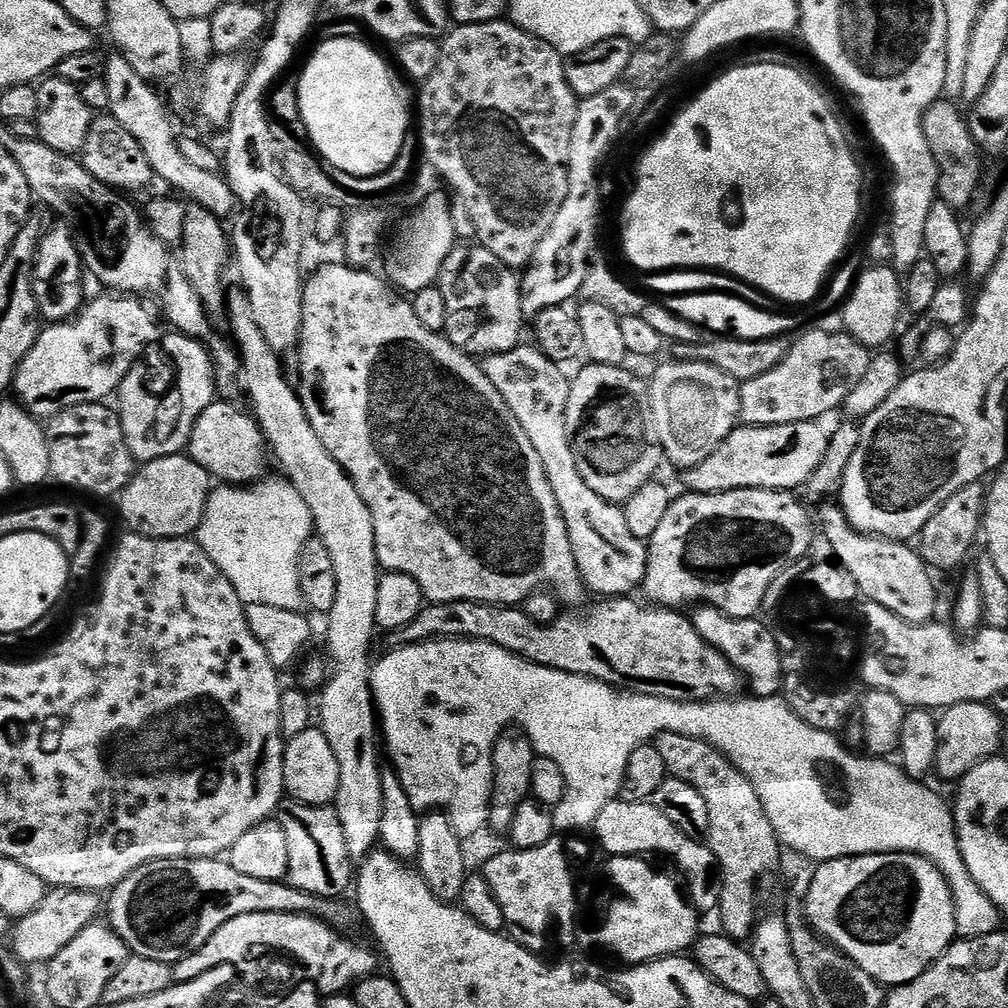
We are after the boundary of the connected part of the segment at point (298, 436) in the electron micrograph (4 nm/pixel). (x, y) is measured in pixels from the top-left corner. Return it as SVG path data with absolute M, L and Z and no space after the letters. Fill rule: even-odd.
M235 290L229 291L226 296L226 317L232 323L232 336L236 339L234 348L240 358L240 375L238 377L239 383L242 385L242 392L248 395L250 411L252 417L256 420L257 426L262 430L264 435L265 445L270 449L274 460L280 463L279 471L282 473L283 479L289 480L294 486L294 490L298 490L298 494L302 496L302 502L306 502L306 506L310 508L312 515L312 526L315 535L319 536L322 542L326 542L326 550L330 550L330 562L333 563L334 578L336 579L338 592L334 594L334 606L330 606L330 610L326 614L328 620L328 629L324 632L324 644L328 647L328 656L326 655L326 664L330 671L327 673L323 688L319 689L318 696L320 696L320 704L318 700L318 726L322 730L322 734L326 734L326 742L330 742L330 747L334 750L334 758L338 761L338 794L334 801L334 807L338 814L338 822L342 822L342 834L346 838L346 850L350 853L353 861L363 861L364 857L373 851L374 846L379 845L380 835L378 834L379 821L382 819L382 784L380 782L380 774L382 765L380 765L380 754L376 750L376 740L378 744L378 713L375 703L372 698L372 674L370 671L370 659L368 655L372 652L372 635L378 632L376 627L376 619L374 618L374 602L378 600L378 582L382 575L382 569L376 562L376 539L374 538L374 518L370 514L370 510L366 506L366 502L362 502L362 494L358 494L358 490L354 486L354 482L349 478L348 473L345 472L342 465L337 462L330 454L330 450L326 450L326 446L322 446L322 438L318 438L318 434L314 434L314 426L310 426L310 418L306 418L306 410L300 402L300 397L297 391L288 385L284 378L283 366L280 365L281 357L273 351L272 347L266 338L262 338L262 332L258 330L258 324L254 322L254 318L250 314L250 302L244 297L243 291Z

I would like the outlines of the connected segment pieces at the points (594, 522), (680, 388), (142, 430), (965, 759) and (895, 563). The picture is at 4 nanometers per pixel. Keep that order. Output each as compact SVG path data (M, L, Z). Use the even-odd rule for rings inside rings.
M517 346L509 352L483 357L486 378L494 382L494 390L502 394L510 414L514 414L518 426L526 430L530 446L534 446L538 458L542 458L550 490L554 490L554 498L558 498L560 513L570 534L574 562L584 580L585 589L589 593L597 592L600 598L627 597L643 585L648 545L630 534L623 507L594 494L594 490L586 486L582 474L578 474L572 433L566 422L566 402L572 386L569 377L564 377L565 369L543 356L539 348L524 347Z
M667 362L652 372L652 381L647 381L648 412L655 439L665 461L679 470L706 462L740 420L741 381L722 374L709 364L699 362Z
M172 334L168 340L168 360L176 371L176 381L164 397L151 396L144 389L144 376L139 367L128 371L118 389L119 395L124 395L118 412L126 433L125 444L138 462L183 453L188 447L194 422L218 396L210 353L197 337Z
M962 702L939 713L936 729L938 730L938 748L936 750L935 775L944 782L959 781L974 766L984 760L993 759L1000 748L1000 735L1005 725L996 709L988 702Z
M828 502L821 508L824 509L820 512L820 520L818 516L818 524L824 527L824 536L836 555L833 556L835 563L845 568L854 582L858 582L861 597L890 610L906 624L929 623L936 612L936 584L919 551L899 540L885 540L855 531L844 517L839 503Z

